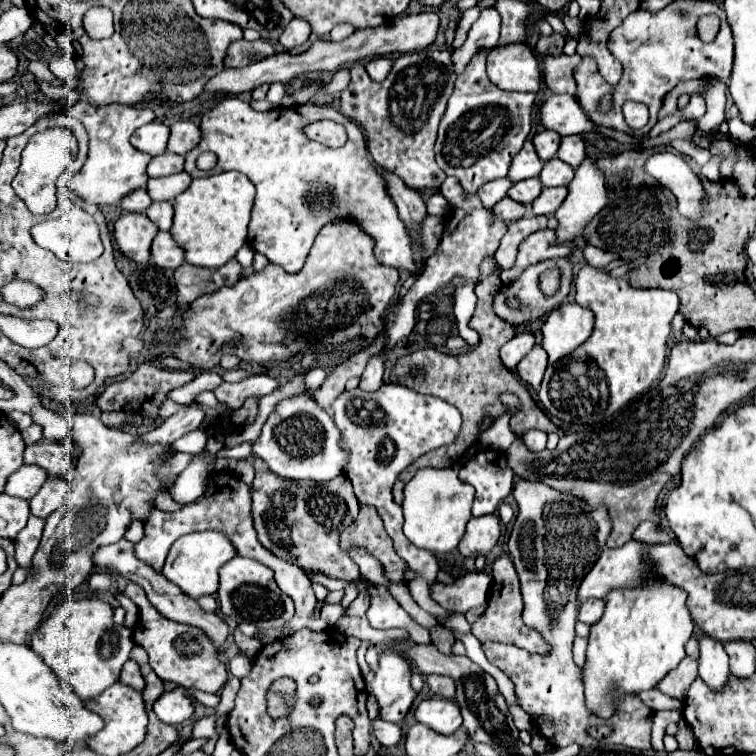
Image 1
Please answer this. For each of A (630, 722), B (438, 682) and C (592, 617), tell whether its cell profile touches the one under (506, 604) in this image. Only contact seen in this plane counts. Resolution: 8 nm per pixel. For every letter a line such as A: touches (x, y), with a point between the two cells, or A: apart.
A: touches (523, 620)
B: apart
C: apart

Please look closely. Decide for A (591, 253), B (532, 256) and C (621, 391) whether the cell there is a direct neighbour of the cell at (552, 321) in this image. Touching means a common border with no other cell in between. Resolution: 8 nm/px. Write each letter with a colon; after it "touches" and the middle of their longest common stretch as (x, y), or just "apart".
A: apart
B: apart
C: touches (587, 338)

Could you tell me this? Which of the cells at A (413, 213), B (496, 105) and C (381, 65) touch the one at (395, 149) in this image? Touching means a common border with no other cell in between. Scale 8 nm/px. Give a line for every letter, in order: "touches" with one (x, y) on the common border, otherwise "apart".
A: touches (401, 179)
B: touches (438, 129)
C: touches (375, 78)

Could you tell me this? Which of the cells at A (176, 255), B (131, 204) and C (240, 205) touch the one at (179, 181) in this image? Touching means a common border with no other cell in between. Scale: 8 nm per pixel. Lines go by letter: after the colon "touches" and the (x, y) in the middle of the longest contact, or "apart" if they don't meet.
A: apart
B: touches (149, 194)
C: touches (183, 191)

